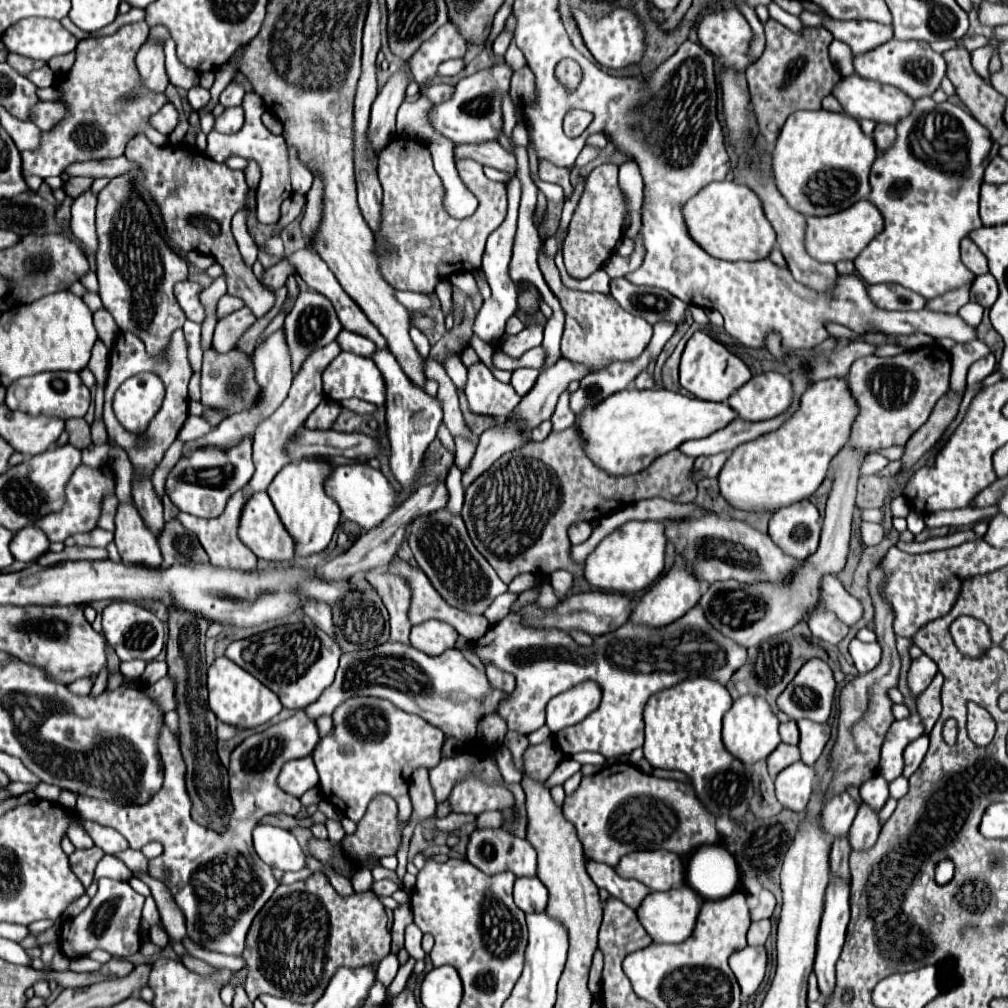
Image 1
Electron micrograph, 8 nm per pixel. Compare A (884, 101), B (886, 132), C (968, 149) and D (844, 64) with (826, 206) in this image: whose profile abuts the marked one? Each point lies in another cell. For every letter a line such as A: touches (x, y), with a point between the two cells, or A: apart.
A: touches (850, 116)
B: touches (874, 143)
C: touches (869, 173)
D: apart

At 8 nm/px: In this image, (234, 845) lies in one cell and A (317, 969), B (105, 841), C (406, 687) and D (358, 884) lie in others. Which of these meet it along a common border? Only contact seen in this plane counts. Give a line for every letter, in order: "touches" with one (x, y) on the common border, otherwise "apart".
A: touches (254, 918)
B: touches (111, 828)
C: touches (308, 716)
D: apart

